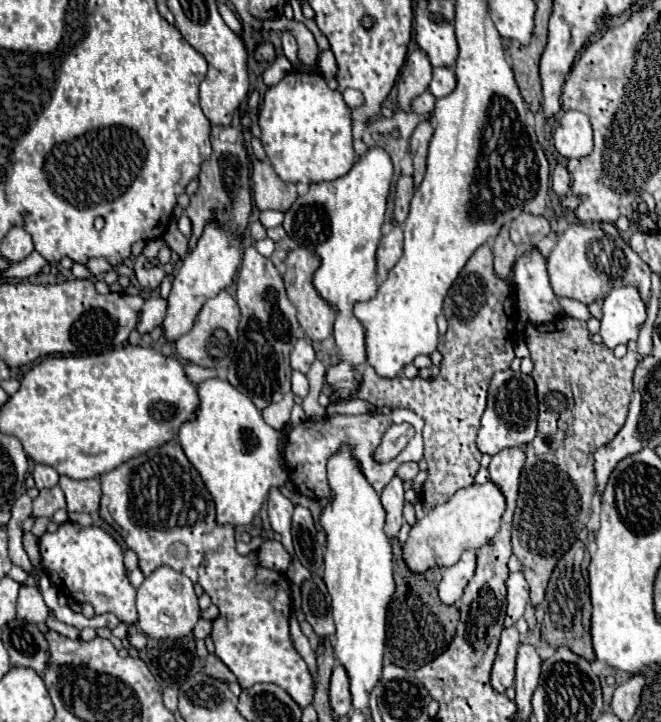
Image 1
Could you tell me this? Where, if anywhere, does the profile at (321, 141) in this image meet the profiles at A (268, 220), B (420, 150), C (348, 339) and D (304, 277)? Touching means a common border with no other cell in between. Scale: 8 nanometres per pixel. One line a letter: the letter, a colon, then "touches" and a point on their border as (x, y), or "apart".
A: apart
B: apart
C: touches (336, 178)
D: apart

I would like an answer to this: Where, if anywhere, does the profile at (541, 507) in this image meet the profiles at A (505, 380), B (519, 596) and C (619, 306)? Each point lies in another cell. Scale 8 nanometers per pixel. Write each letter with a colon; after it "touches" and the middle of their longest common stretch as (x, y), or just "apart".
A: touches (537, 408)
B: touches (527, 584)
C: touches (607, 346)

